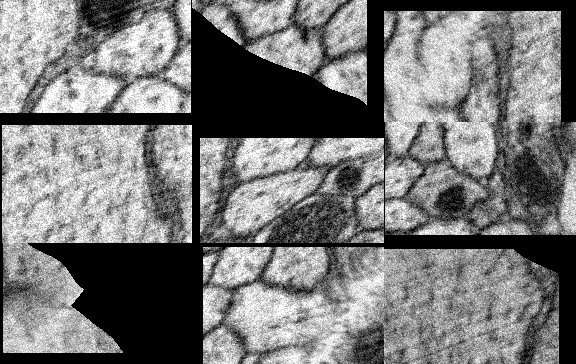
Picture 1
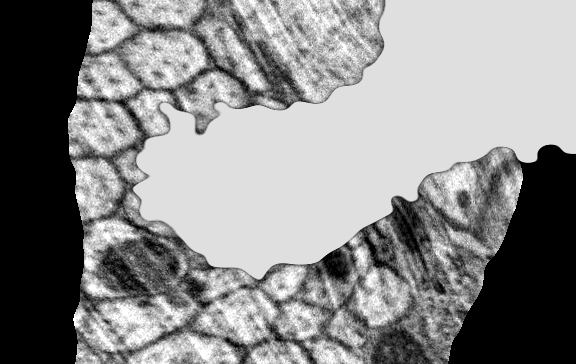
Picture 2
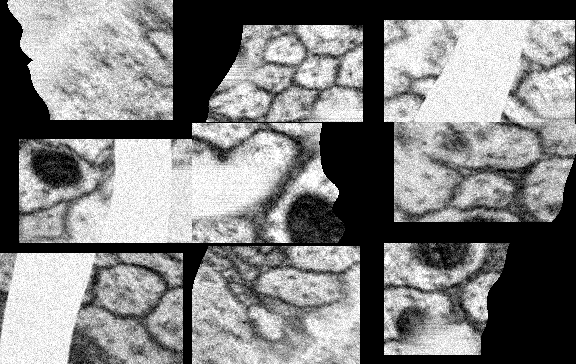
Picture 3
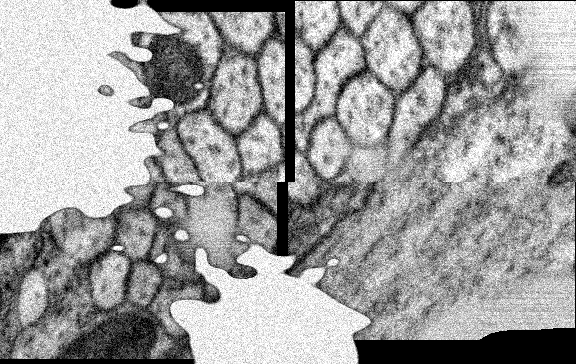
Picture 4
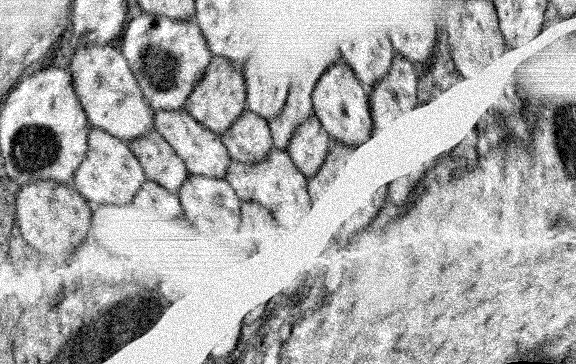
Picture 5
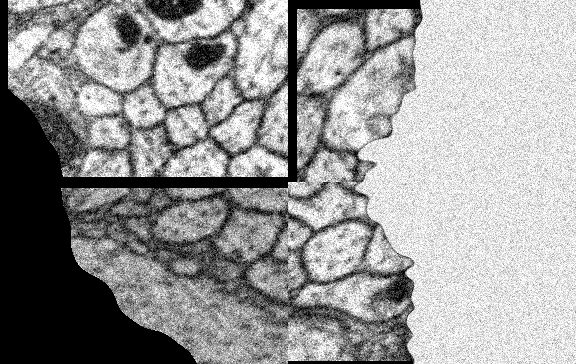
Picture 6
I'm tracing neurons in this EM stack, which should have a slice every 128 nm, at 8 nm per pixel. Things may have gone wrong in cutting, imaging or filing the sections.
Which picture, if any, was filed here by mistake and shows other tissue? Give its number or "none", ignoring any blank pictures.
none

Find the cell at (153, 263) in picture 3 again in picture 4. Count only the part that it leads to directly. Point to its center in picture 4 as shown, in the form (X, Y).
(344, 56)

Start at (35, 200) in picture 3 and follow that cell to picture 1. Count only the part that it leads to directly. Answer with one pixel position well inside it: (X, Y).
(150, 106)

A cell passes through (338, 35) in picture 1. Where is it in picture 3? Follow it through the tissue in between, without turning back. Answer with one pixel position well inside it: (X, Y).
(557, 95)

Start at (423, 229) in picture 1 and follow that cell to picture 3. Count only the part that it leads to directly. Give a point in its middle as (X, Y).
(330, 253)

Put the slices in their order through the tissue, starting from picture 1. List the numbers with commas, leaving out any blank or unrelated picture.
1, 2, 4, 5, 6, 3

